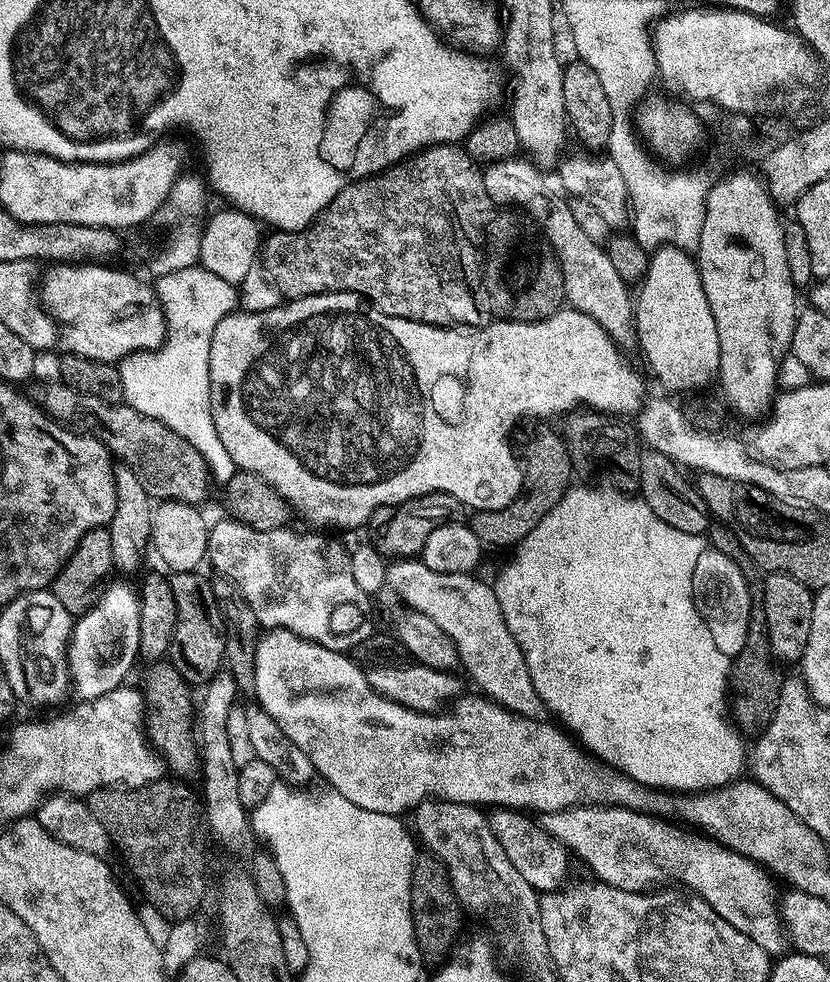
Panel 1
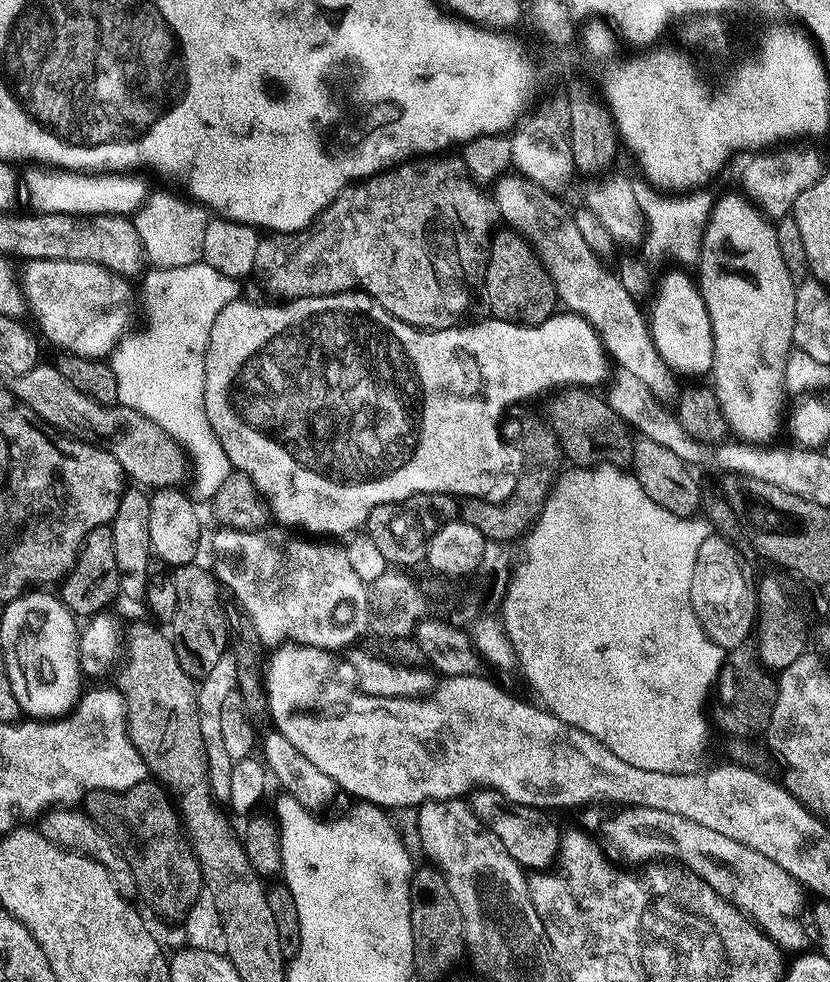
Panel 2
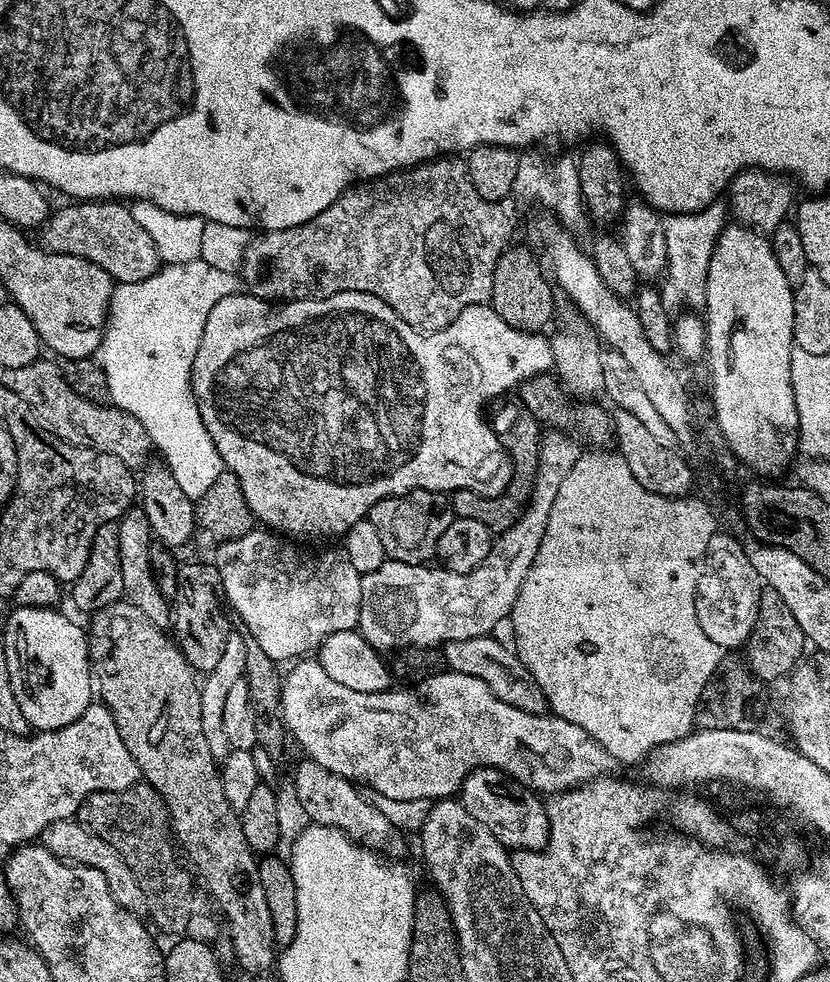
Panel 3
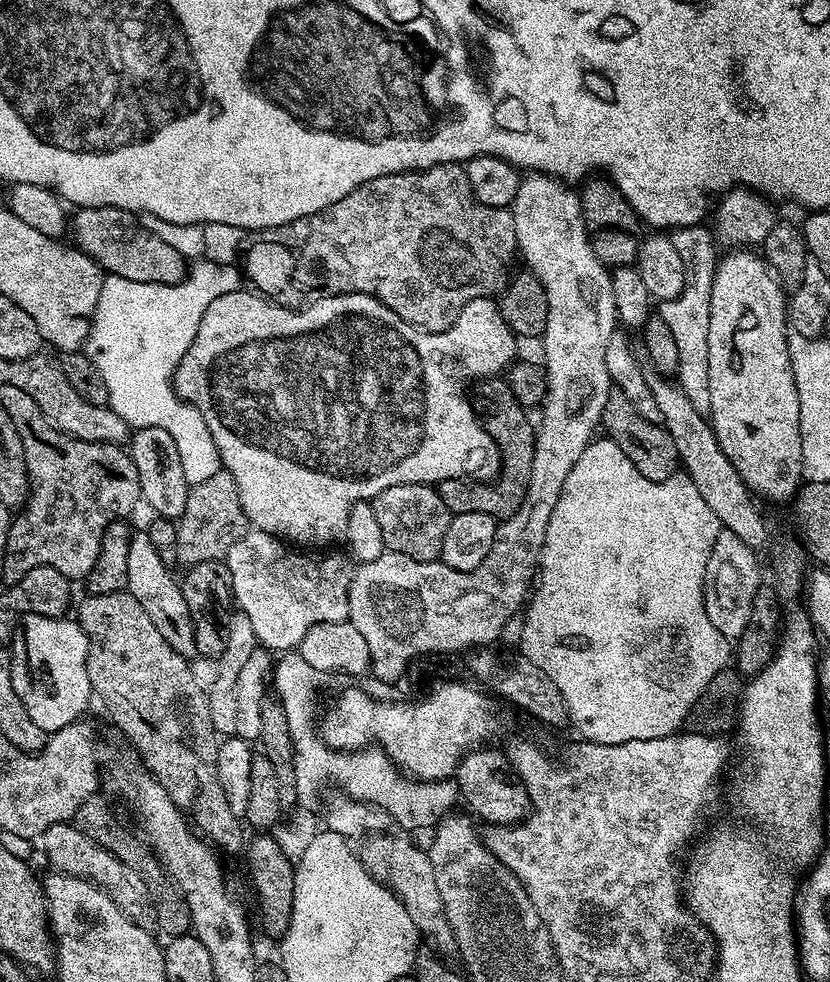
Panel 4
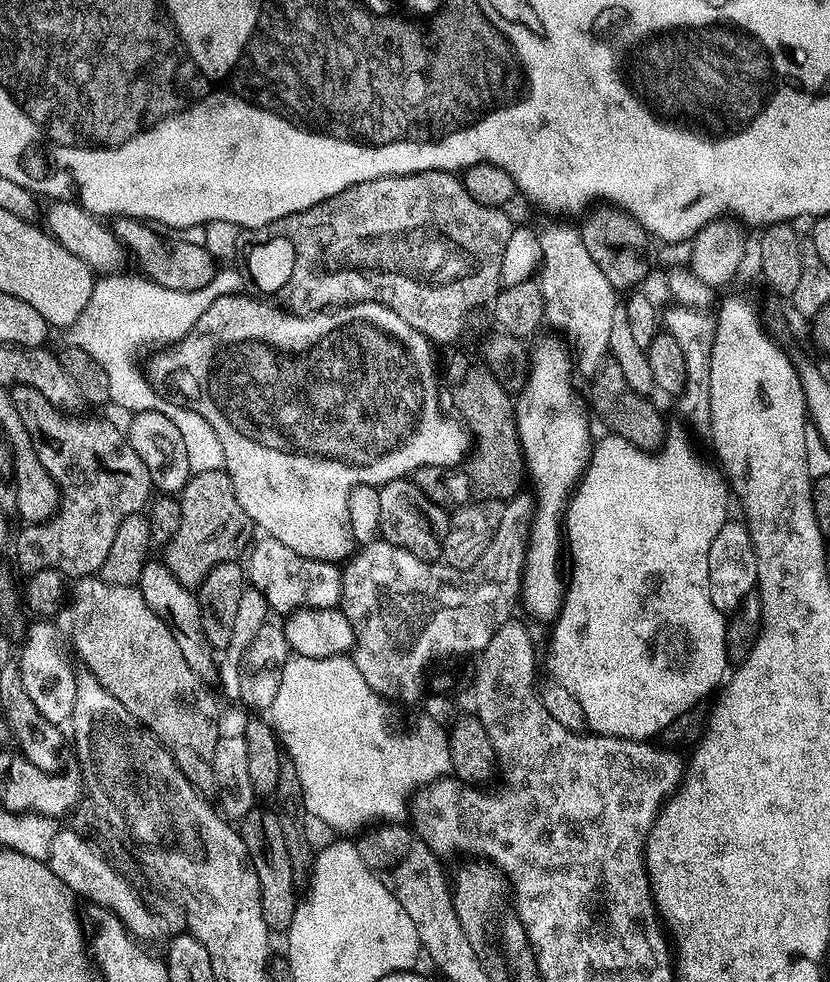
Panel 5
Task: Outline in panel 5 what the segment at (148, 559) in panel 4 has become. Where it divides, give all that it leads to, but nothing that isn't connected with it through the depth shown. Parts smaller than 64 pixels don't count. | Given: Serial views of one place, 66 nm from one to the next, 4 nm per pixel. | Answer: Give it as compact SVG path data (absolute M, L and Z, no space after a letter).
M149 559L140 574L138 587L142 598L146 598L146 606L166 622L170 634L174 634L174 642L178 642L178 650L182 650L182 658L186 658L186 666L194 670L194 674L201 680L208 682L217 675L218 660L214 655L212 643L204 633L204 619L200 613L200 601L197 593L191 588L182 586L178 578L169 570L163 559Z

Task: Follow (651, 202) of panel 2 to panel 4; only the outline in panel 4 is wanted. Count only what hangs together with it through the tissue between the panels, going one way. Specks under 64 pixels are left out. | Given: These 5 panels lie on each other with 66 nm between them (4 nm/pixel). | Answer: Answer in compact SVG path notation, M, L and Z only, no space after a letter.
M693 226L681 228L675 233L676 249L686 262L686 283L684 292L673 300L662 300L658 304L658 314L670 331L674 333L674 342L678 342L678 362L680 370L678 383L681 388L691 389L692 380L700 386L708 383L708 303L712 293L712 279L718 263L718 246L714 241L711 227Z

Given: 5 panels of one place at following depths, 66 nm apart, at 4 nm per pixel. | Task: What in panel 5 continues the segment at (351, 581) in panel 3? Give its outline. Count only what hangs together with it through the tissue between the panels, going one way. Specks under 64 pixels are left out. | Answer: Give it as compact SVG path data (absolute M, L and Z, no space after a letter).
M260 538L254 544L247 549L246 580L255 591L264 595L273 613L293 614L301 610L335 608L340 604L342 568L339 563L300 556L290 550L290 546L282 546L282 542L271 538Z

